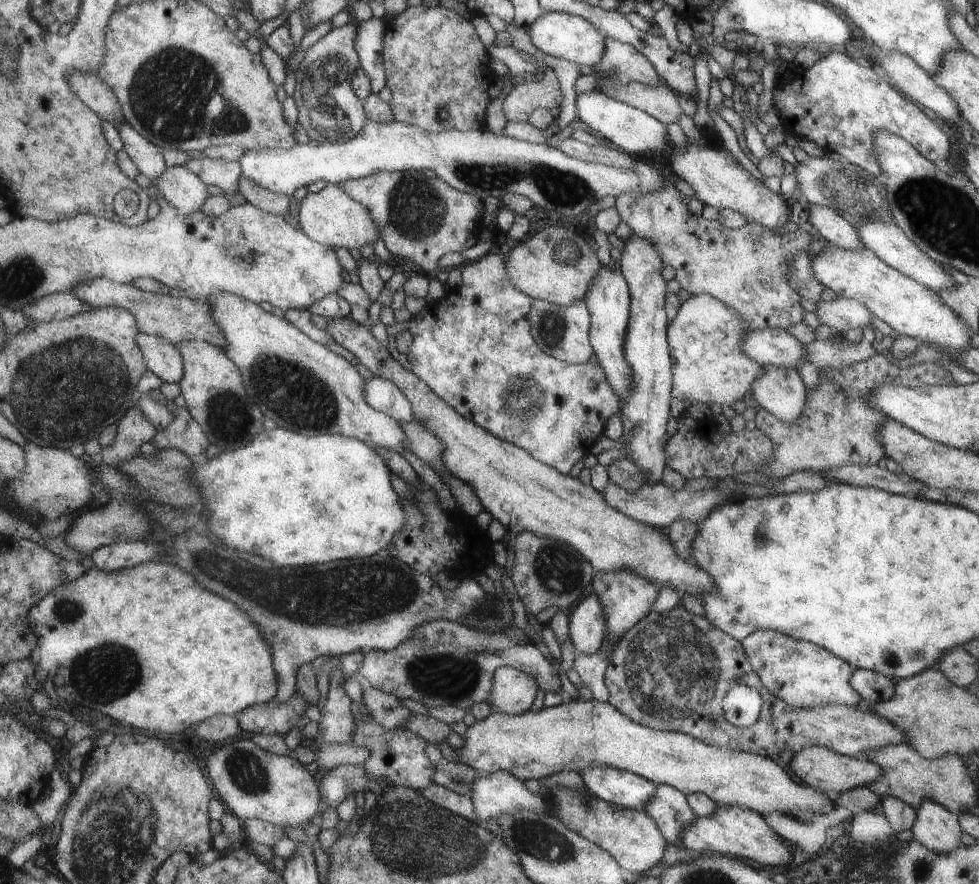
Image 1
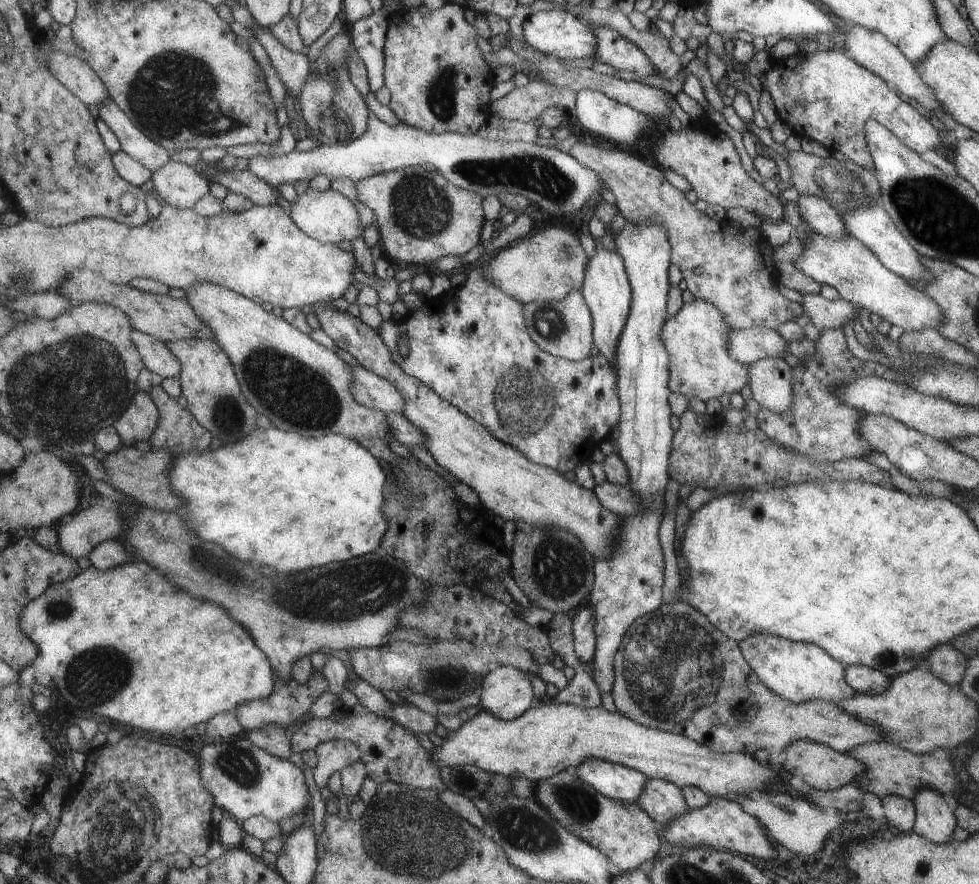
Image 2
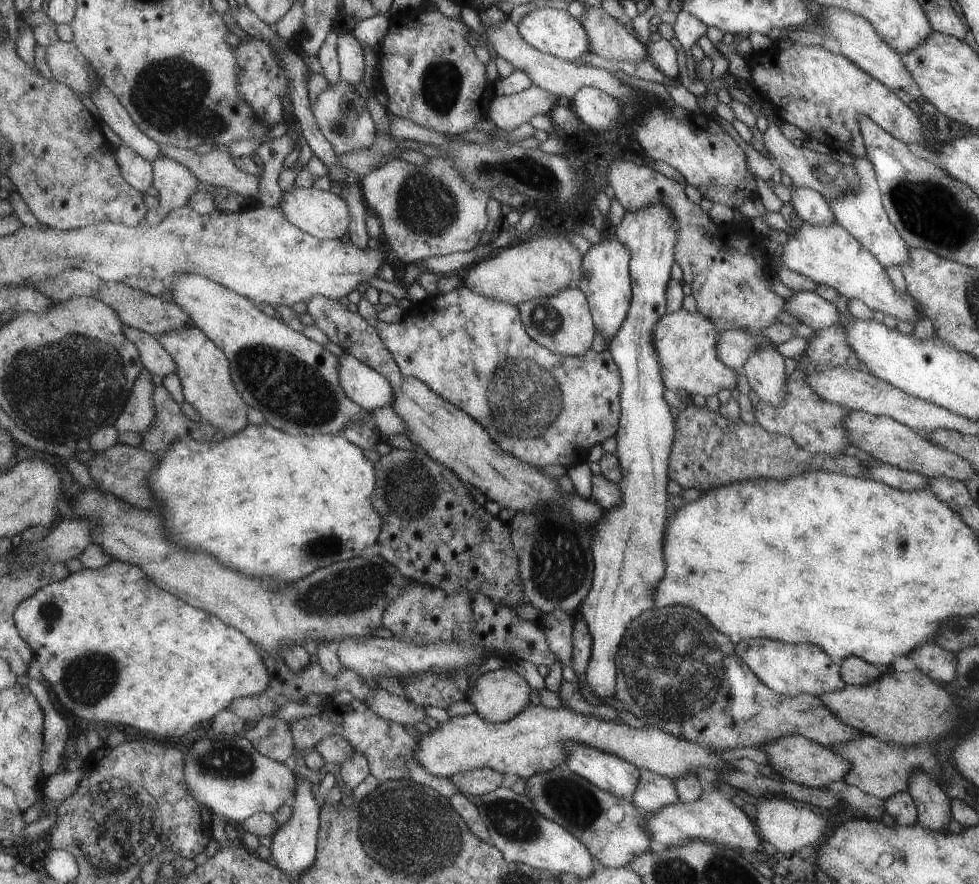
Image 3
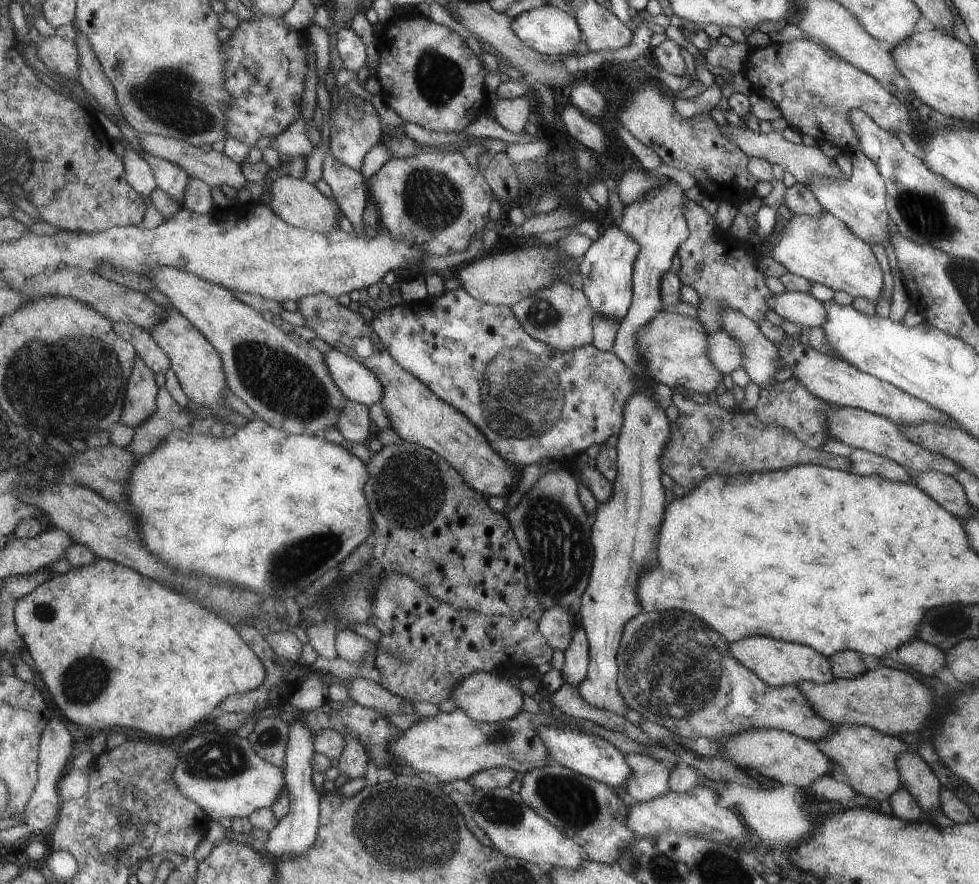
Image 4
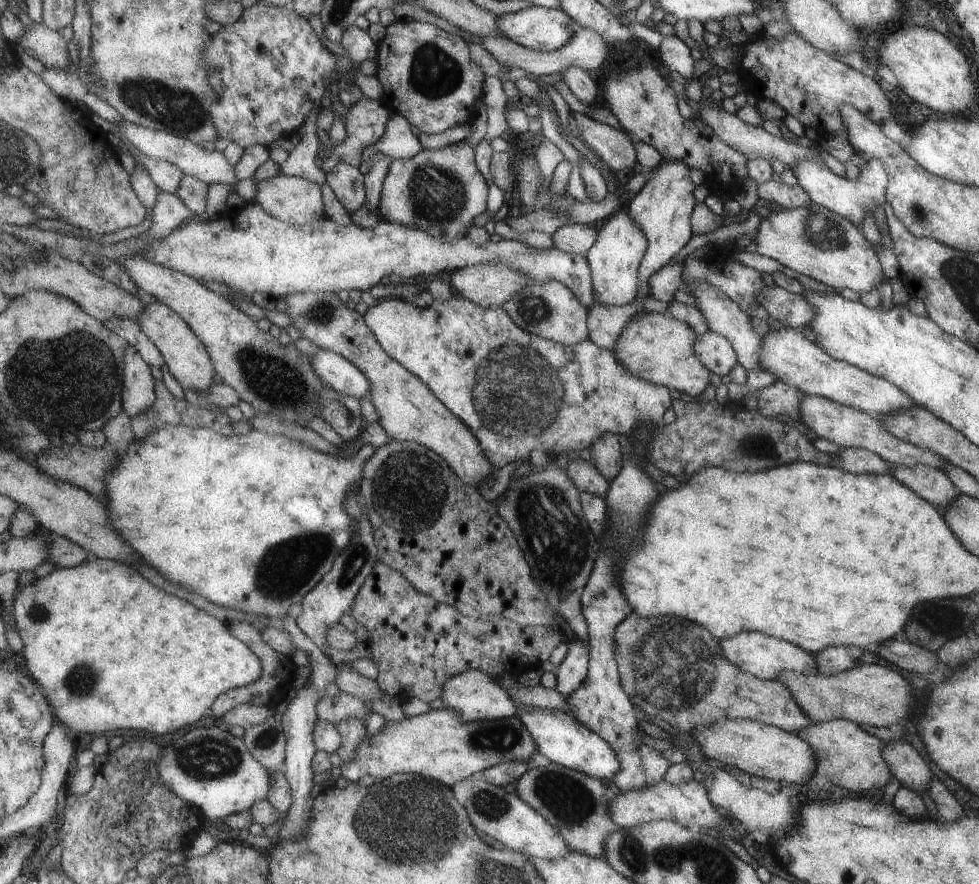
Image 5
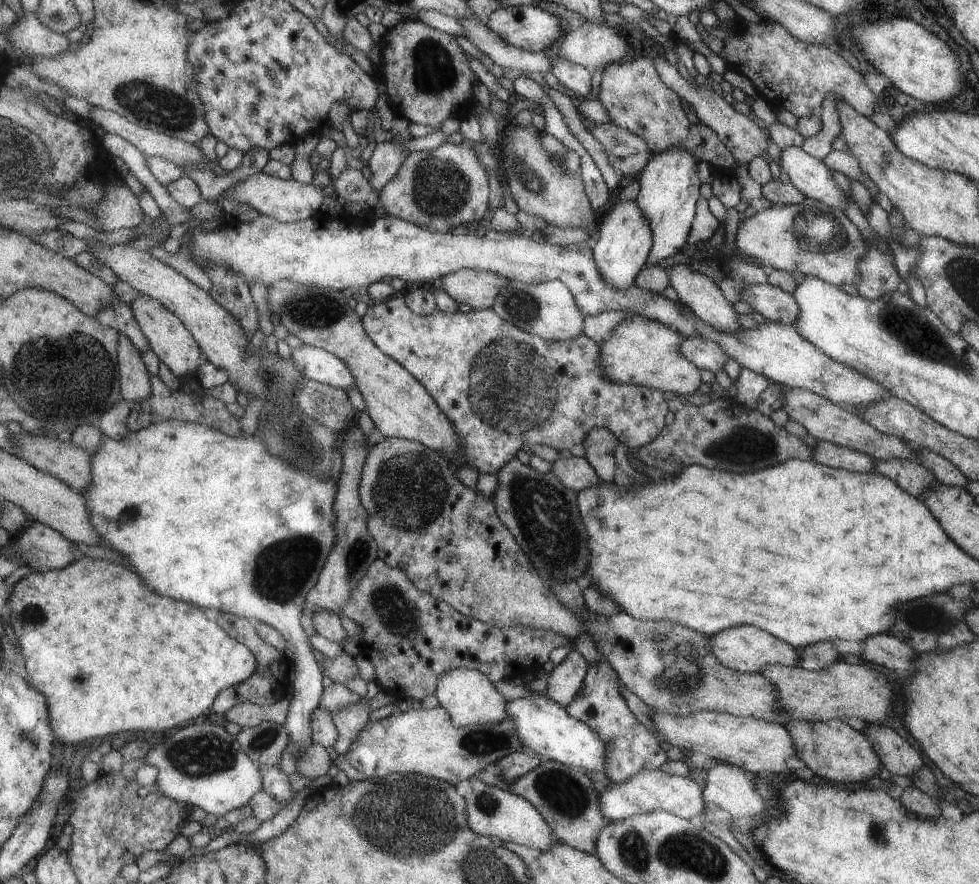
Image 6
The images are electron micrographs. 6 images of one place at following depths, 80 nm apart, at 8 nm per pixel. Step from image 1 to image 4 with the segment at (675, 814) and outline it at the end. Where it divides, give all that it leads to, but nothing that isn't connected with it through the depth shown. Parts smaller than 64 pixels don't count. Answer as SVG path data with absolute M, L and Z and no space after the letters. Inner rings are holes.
M644 753L625 754L631 776L624 789L635 801L651 801L653 797L669 792L668 778L672 764L661 762Z

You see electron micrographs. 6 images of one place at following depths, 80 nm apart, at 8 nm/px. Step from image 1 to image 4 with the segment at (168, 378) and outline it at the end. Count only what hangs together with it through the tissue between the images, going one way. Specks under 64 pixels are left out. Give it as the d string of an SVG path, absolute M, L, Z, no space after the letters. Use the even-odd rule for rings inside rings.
M114 323L114 329L121 338L132 342L141 357L154 372L162 372L172 368L169 355L157 344L149 329L133 323Z

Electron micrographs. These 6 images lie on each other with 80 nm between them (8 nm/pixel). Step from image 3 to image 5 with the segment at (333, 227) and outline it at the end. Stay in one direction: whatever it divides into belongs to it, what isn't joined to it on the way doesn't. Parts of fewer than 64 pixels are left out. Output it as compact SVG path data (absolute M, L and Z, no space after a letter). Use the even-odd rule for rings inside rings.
M283 173L262 181L253 179L256 185L254 202L257 202L271 216L280 218L283 222L292 225L313 225L319 219L326 218L323 190L320 184L315 184L307 179L290 177Z

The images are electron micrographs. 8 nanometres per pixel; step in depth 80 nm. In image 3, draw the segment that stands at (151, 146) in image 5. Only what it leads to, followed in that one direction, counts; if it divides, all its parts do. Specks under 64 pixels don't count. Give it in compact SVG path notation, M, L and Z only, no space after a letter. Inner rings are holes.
M160 145L162 154L193 171L209 186L224 186L232 194L252 199L259 192L259 177L243 172L234 158L225 151L213 149L199 154L195 149L181 148L175 145Z

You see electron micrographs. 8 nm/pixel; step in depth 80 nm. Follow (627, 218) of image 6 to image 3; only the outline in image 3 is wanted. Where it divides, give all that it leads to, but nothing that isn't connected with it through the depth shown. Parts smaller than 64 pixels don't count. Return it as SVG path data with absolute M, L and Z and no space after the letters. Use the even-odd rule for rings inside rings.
M609 235L592 244L582 258L580 272L583 277L577 284L577 289L588 299L597 332L609 342L623 324L630 305L629 298L632 298L632 288L629 288L629 250L615 235Z

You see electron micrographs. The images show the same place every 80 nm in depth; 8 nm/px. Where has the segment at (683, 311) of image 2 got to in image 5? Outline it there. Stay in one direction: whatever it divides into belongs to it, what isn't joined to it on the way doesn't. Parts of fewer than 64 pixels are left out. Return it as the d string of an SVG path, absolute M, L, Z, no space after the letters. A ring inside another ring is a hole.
M646 312L628 319L611 351L616 361L634 377L697 398L709 384L709 371L693 354L692 344L695 340L694 330L683 321L665 312Z

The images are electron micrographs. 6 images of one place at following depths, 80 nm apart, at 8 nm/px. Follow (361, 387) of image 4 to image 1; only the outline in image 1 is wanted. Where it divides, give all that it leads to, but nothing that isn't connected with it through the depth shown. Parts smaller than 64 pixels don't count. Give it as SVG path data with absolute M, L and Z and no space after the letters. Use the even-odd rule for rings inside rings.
M372 376L364 386L367 402L400 423L415 421L412 402L394 382L383 377Z

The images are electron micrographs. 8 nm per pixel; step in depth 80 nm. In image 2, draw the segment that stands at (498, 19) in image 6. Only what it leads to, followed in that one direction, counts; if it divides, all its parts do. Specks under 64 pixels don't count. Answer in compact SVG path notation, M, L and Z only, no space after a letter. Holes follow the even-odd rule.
M561 8L533 12L522 24L526 42L544 55L568 61L595 54L596 36L589 25L581 24L577 17Z

